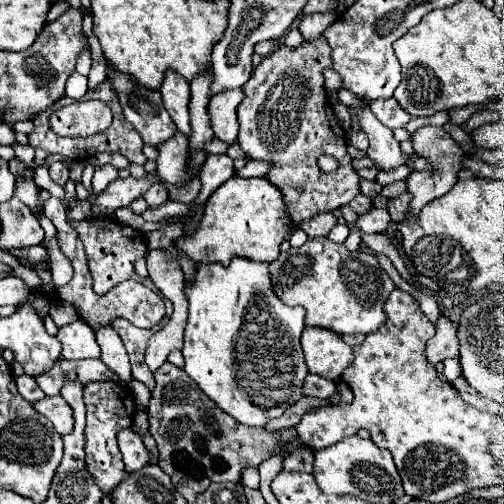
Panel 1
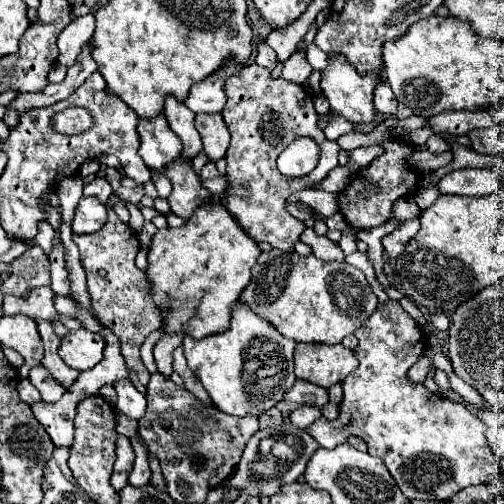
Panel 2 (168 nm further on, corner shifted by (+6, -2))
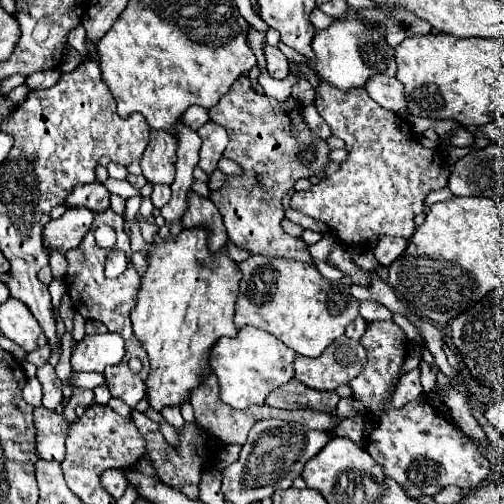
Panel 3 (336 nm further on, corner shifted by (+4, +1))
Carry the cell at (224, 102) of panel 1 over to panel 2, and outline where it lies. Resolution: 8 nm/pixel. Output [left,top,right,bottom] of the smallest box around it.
[196,112,230,162]

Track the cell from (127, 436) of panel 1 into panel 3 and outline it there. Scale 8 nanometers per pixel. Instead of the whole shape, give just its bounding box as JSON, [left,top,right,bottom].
[100,469,128,499]

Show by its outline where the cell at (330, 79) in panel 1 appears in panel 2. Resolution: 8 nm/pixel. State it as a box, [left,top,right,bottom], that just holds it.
[304,23,327,72]

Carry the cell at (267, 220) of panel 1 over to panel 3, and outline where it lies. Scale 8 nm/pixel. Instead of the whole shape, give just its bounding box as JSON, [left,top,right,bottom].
[130,229,240,411]

